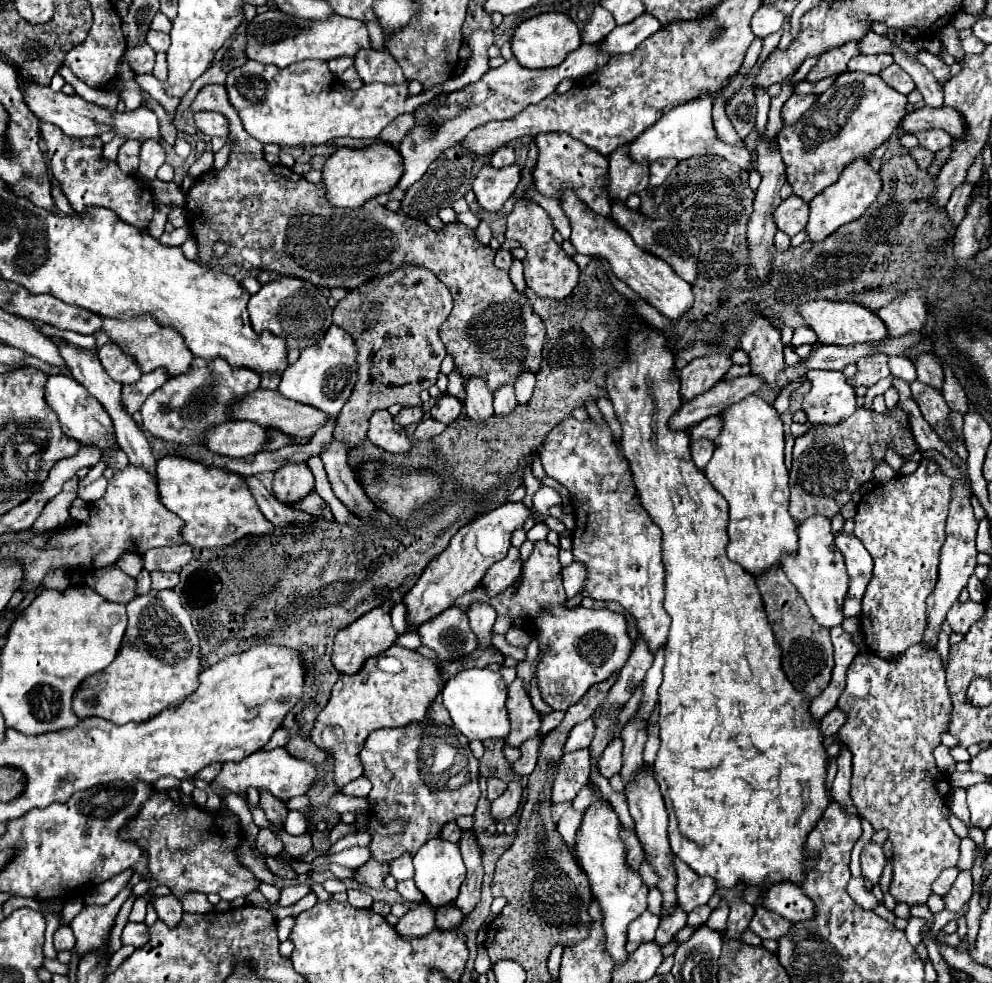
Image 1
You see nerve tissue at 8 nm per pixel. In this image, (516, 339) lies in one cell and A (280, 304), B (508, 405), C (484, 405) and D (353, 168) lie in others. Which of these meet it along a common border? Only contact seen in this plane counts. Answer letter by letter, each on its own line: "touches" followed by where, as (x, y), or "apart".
A: touches (301, 279)
B: touches (503, 384)
C: touches (484, 380)
D: touches (341, 206)

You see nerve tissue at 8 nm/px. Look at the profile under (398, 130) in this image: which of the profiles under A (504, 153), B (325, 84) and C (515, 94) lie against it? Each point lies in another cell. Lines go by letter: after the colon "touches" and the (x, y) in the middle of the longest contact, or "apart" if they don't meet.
A: apart
B: touches (392, 121)
C: touches (409, 130)

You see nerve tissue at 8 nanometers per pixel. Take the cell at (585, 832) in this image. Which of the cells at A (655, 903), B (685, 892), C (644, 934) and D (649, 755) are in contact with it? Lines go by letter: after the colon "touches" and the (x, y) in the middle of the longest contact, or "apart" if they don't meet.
A: touches (647, 899)
B: apart
C: touches (626, 931)
D: apart

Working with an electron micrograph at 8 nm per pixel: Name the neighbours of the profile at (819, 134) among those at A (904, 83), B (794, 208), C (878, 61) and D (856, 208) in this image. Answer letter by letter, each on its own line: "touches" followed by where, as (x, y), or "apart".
A: touches (891, 86)
B: touches (800, 197)
C: touches (863, 71)
D: touches (839, 176)

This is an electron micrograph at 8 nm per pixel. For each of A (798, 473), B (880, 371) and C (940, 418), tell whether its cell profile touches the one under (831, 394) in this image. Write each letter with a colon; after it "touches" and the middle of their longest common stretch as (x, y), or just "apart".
A: touches (833, 424)
B: touches (849, 383)
C: apart

